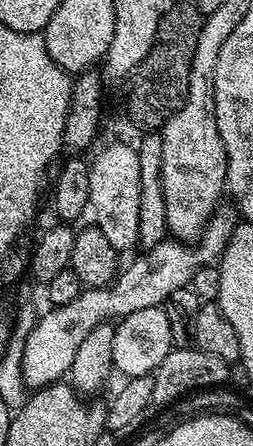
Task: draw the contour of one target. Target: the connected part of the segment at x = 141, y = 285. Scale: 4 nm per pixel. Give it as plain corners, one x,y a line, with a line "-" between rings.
229,204
220,205
214,211
212,217
209,218
208,224
201,230
201,234
194,241
194,244
186,244
181,240
160,242
155,248
138,253
138,258
126,270
124,267
117,277
113,279
111,288
85,288
82,289
78,298
71,300
71,304
63,304
62,306
46,309
46,314
42,318
40,315
34,321
31,332
25,338
21,375
26,387
40,388
62,381
68,375
71,368
71,360
75,360
75,352
79,352
79,344
83,344
83,339
90,334
91,328
113,319
120,320
127,317
131,312
143,312
143,308
164,307
165,301
169,299
171,292
175,292
175,288
183,288
192,283
193,277
200,266
212,265
220,259
236,223
236,209

